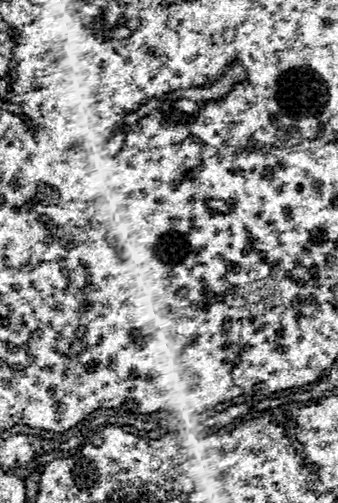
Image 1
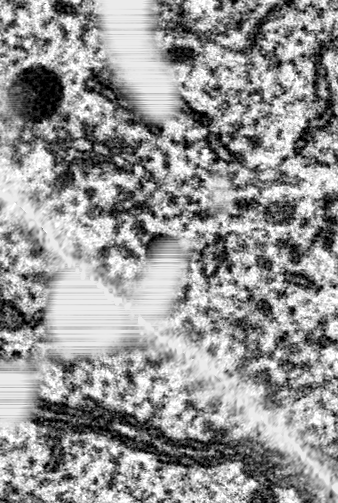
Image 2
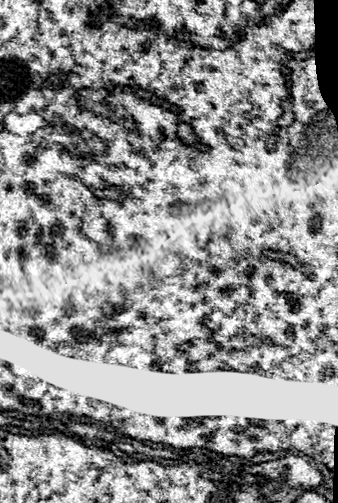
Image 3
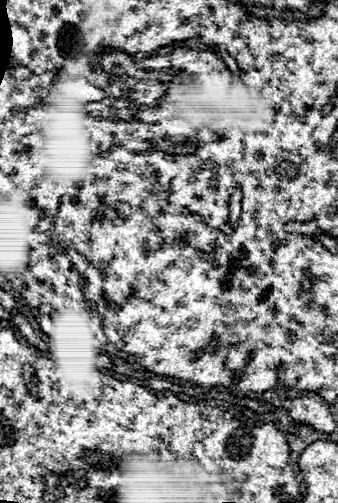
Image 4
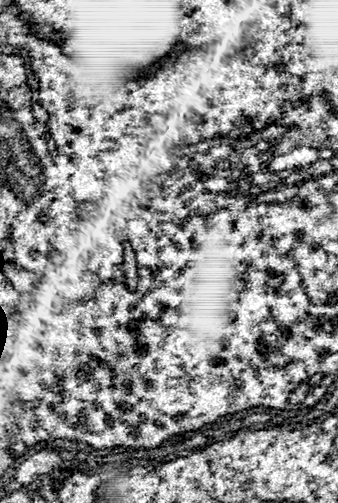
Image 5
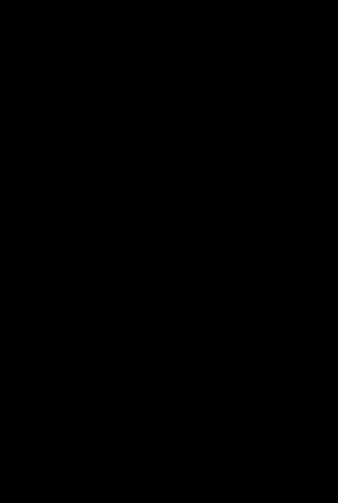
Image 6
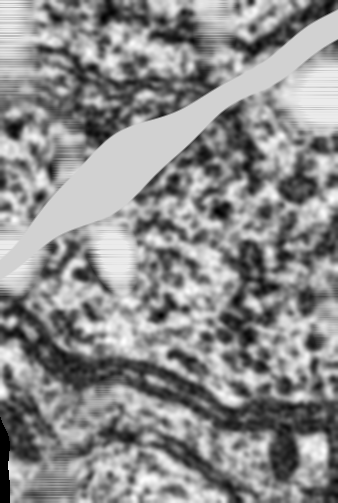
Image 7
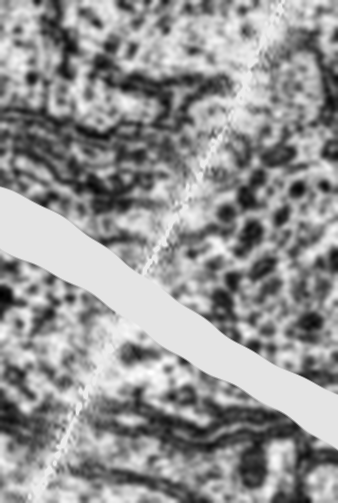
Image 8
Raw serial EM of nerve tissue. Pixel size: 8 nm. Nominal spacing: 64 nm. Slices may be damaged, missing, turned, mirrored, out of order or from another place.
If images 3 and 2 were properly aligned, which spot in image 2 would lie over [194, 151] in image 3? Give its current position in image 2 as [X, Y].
[217, 161]

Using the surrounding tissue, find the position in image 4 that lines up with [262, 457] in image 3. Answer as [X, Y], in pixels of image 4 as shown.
[282, 401]

